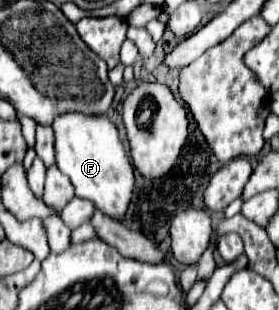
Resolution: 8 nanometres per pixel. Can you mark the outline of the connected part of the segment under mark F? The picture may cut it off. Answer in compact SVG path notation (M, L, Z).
M61 113L53 119L51 127L55 133L57 167L71 179L75 195L93 201L101 213L121 219L127 211L129 199L133 197L135 177L117 127L111 123L111 119L107 115Z

